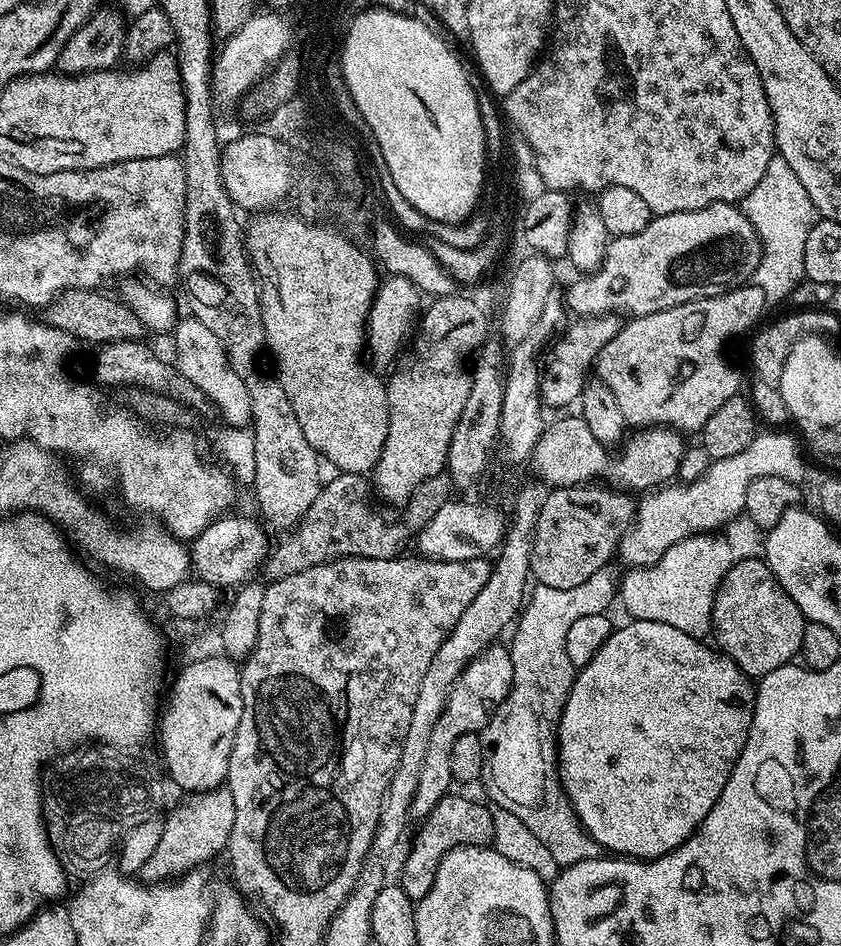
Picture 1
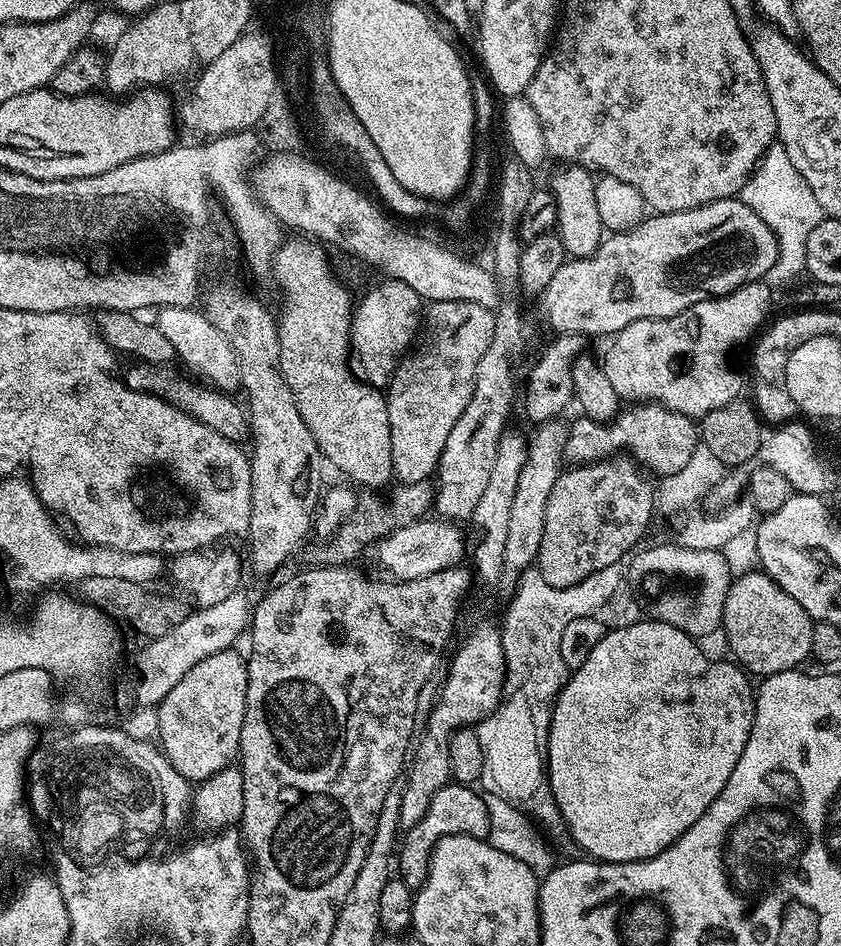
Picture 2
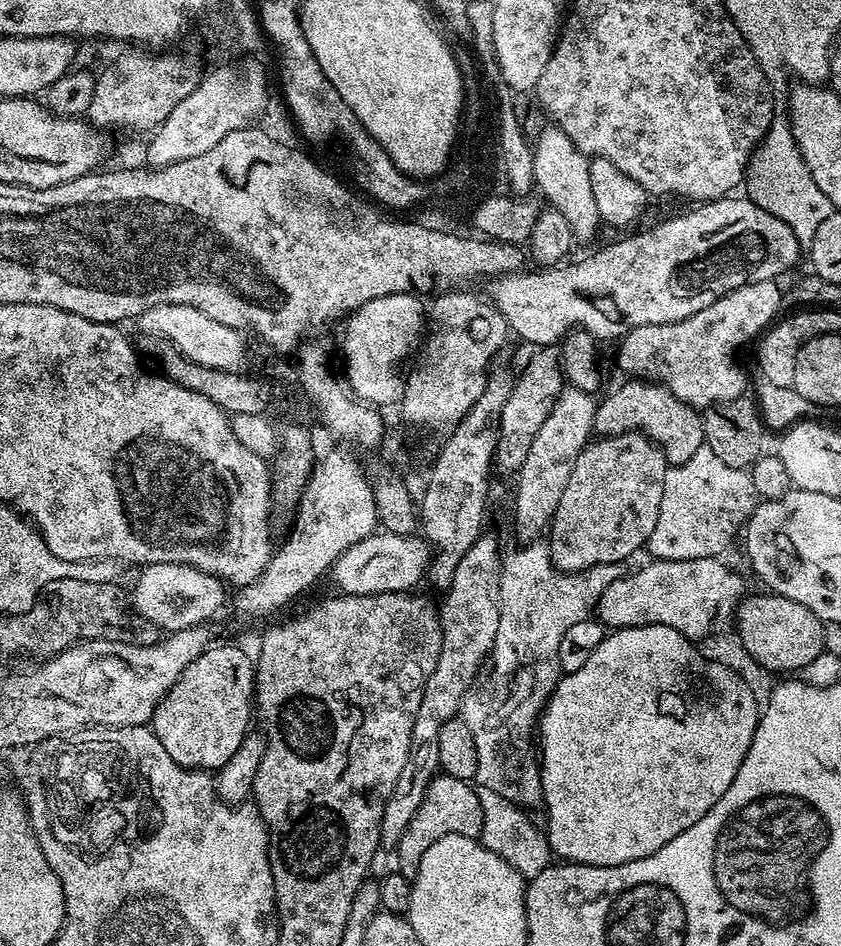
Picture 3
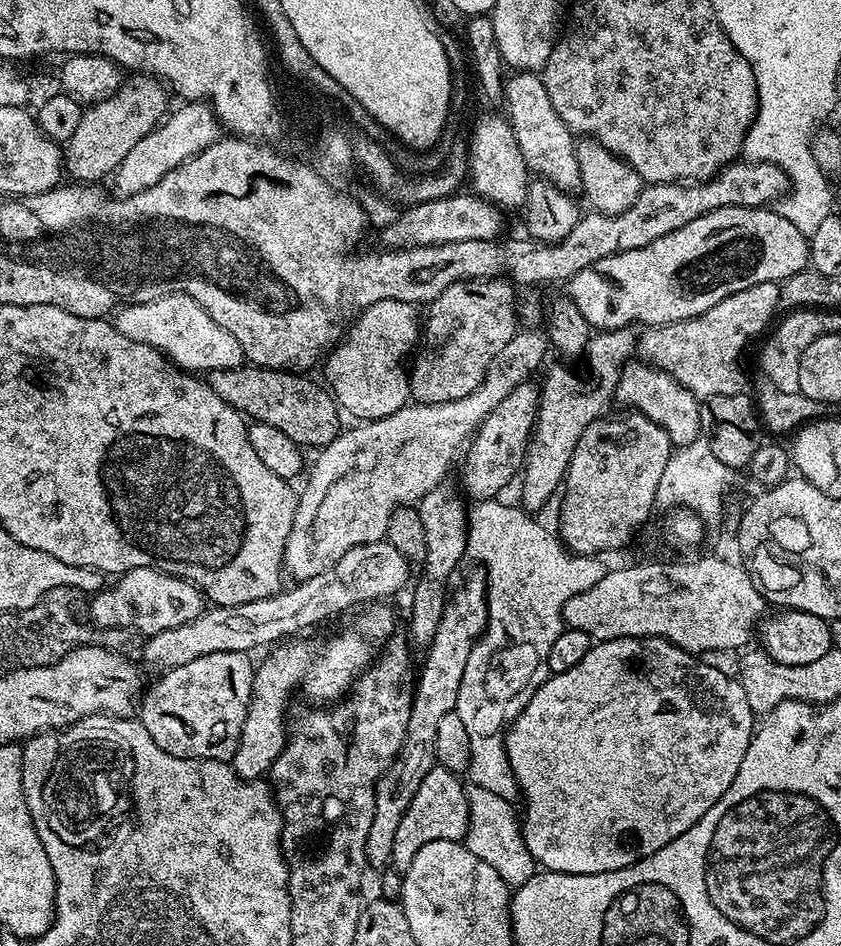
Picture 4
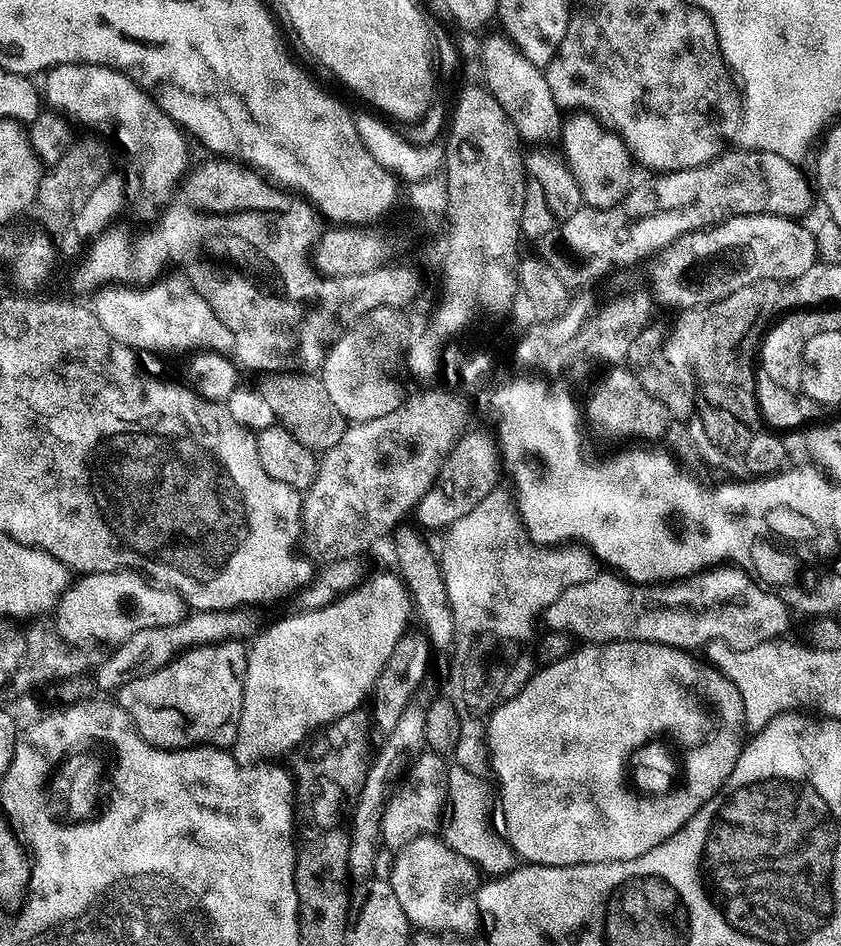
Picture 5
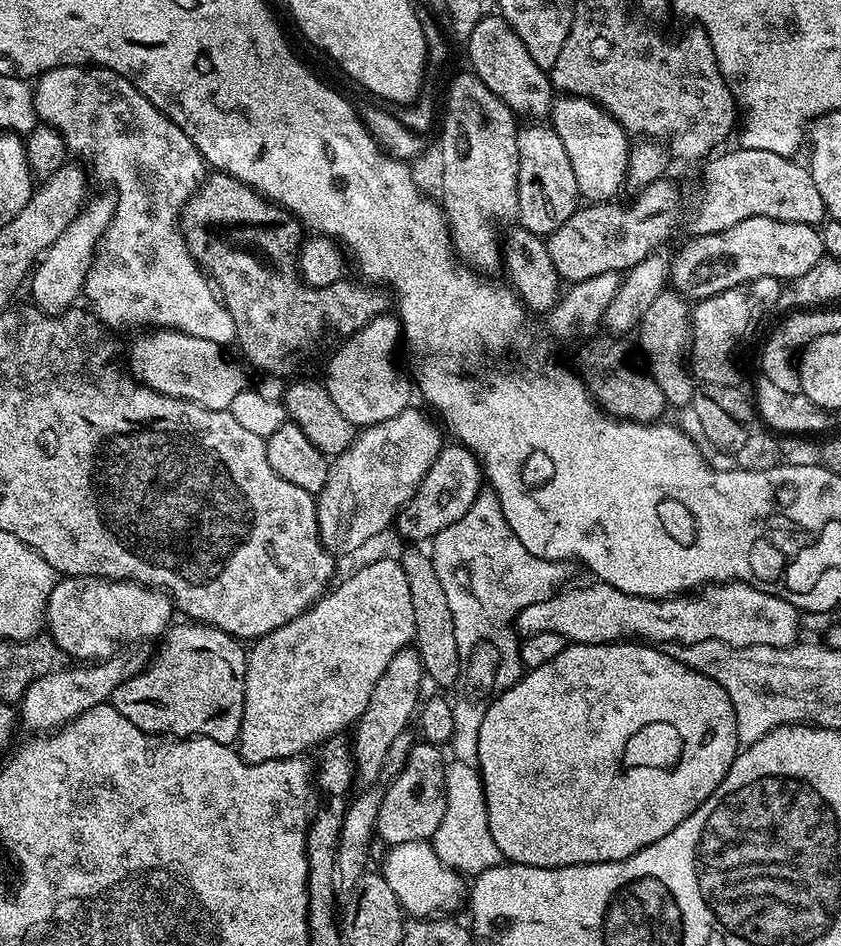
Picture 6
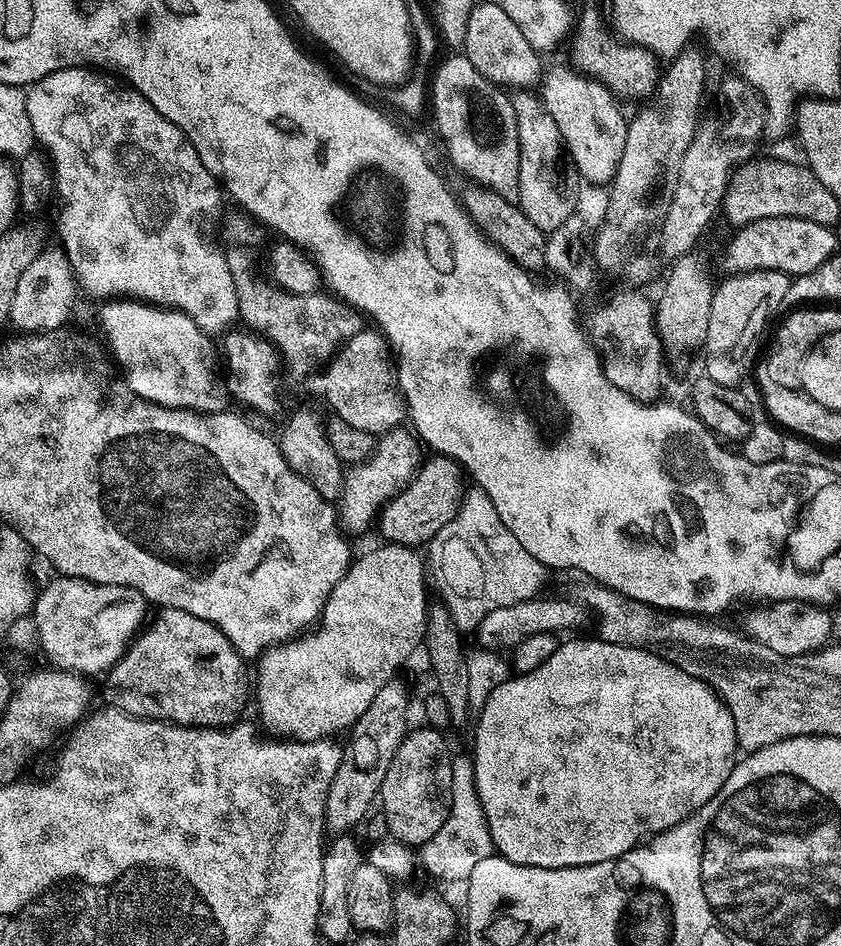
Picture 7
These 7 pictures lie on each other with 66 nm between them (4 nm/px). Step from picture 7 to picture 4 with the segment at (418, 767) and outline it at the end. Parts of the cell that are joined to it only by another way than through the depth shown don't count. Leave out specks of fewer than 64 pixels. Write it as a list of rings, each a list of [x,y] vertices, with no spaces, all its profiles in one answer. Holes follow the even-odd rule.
[[[433,766],[420,779],[418,790],[414,790],[414,798],[410,798],[410,806],[402,814],[402,822],[398,822],[398,830],[394,833],[391,867],[403,874],[410,870],[410,862],[414,862],[414,854],[426,846],[426,842],[435,840],[460,840],[465,837],[469,828],[468,802],[465,785],[460,784],[461,777],[457,773],[439,766]]]

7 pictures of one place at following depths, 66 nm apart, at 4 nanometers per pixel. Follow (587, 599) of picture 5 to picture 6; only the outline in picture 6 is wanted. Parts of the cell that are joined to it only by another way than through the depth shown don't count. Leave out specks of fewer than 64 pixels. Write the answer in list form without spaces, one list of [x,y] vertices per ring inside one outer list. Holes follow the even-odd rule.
[[[730,580],[727,582],[713,582],[703,589],[704,596],[696,596],[700,594],[681,594],[679,596],[635,596],[632,593],[626,593],[615,588],[610,584],[603,582],[592,582],[589,588],[568,588],[557,591],[555,596],[549,600],[536,602],[534,606],[528,606],[526,610],[522,610],[515,623],[514,628],[521,637],[533,636],[534,634],[542,634],[543,632],[553,632],[554,634],[562,634],[565,641],[573,644],[611,644],[613,642],[623,641],[625,638],[641,638],[643,641],[651,642],[656,646],[668,646],[673,642],[676,644],[693,644],[694,642],[706,642],[707,640],[717,640],[718,642],[726,642],[734,647],[752,647],[752,646],[772,646],[790,648],[797,643],[796,635],[800,632],[800,616],[801,609],[795,608],[789,600],[783,600],[780,596],[775,596],[771,590],[765,590],[756,584],[745,584],[742,580]]]

